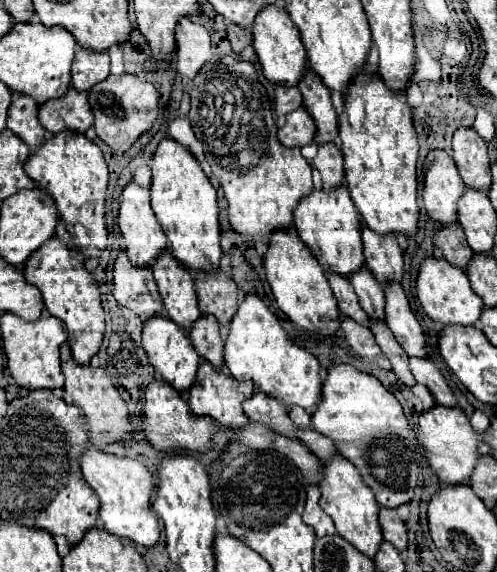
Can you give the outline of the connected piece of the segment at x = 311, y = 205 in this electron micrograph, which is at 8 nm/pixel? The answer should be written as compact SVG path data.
M344 185L334 191L312 191L298 203L294 221L298 237L306 243L322 267L328 267L342 277L350 277L356 269L360 269L360 265L364 265L364 247L360 237L362 221Z

